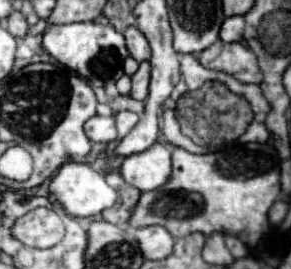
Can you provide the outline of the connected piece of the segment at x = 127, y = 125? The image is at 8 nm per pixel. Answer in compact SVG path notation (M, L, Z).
M119 111L119 113L115 115L115 123L117 123L119 139L125 137L125 135L135 127L137 119L139 119L139 115L135 115L135 113L131 113L131 111Z

